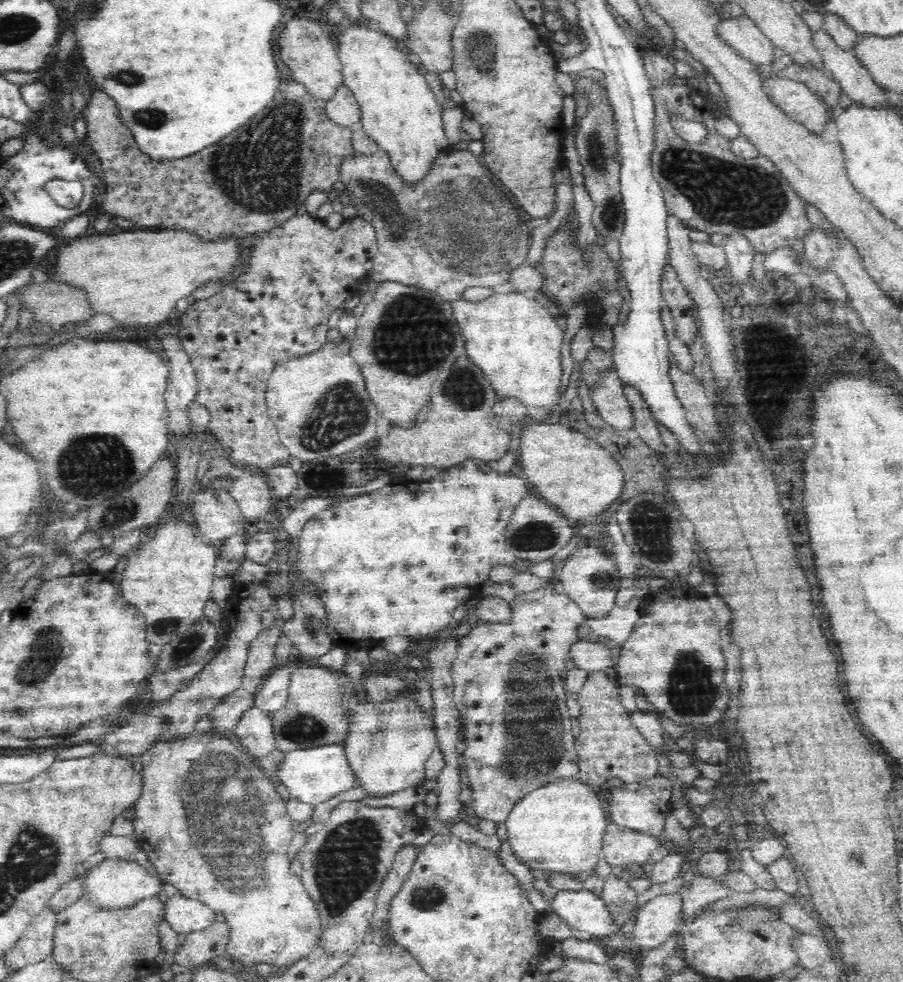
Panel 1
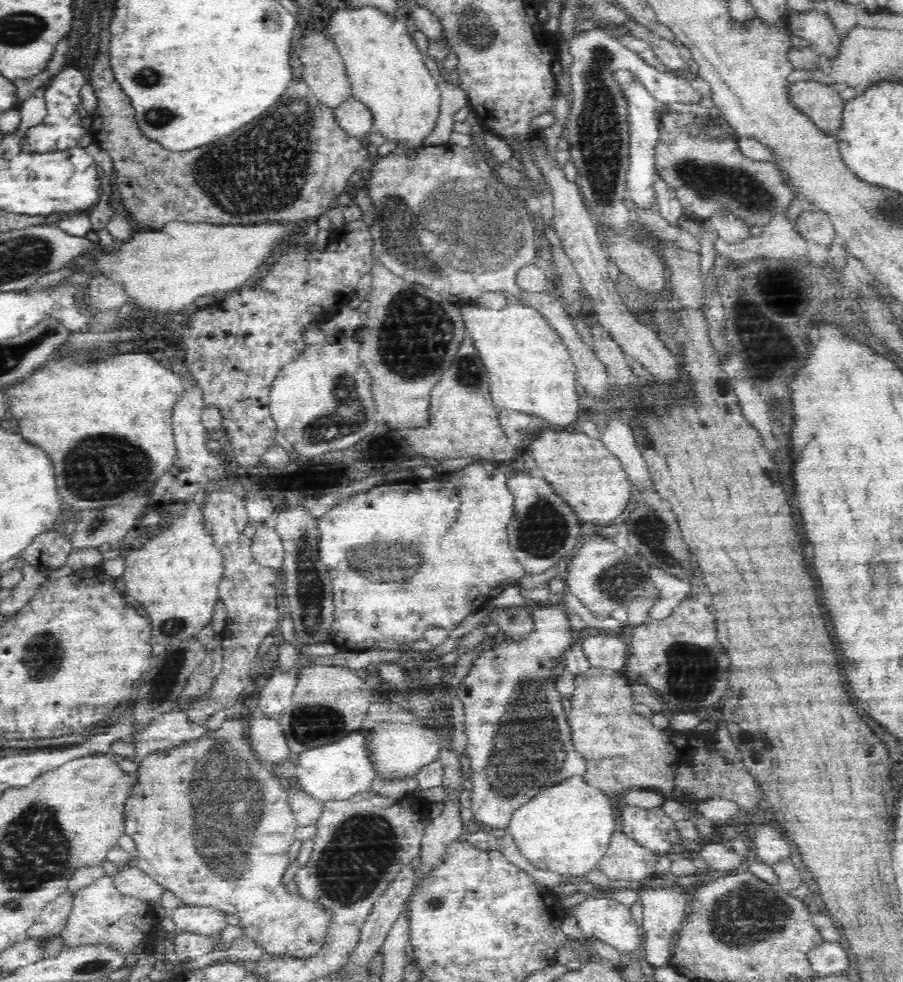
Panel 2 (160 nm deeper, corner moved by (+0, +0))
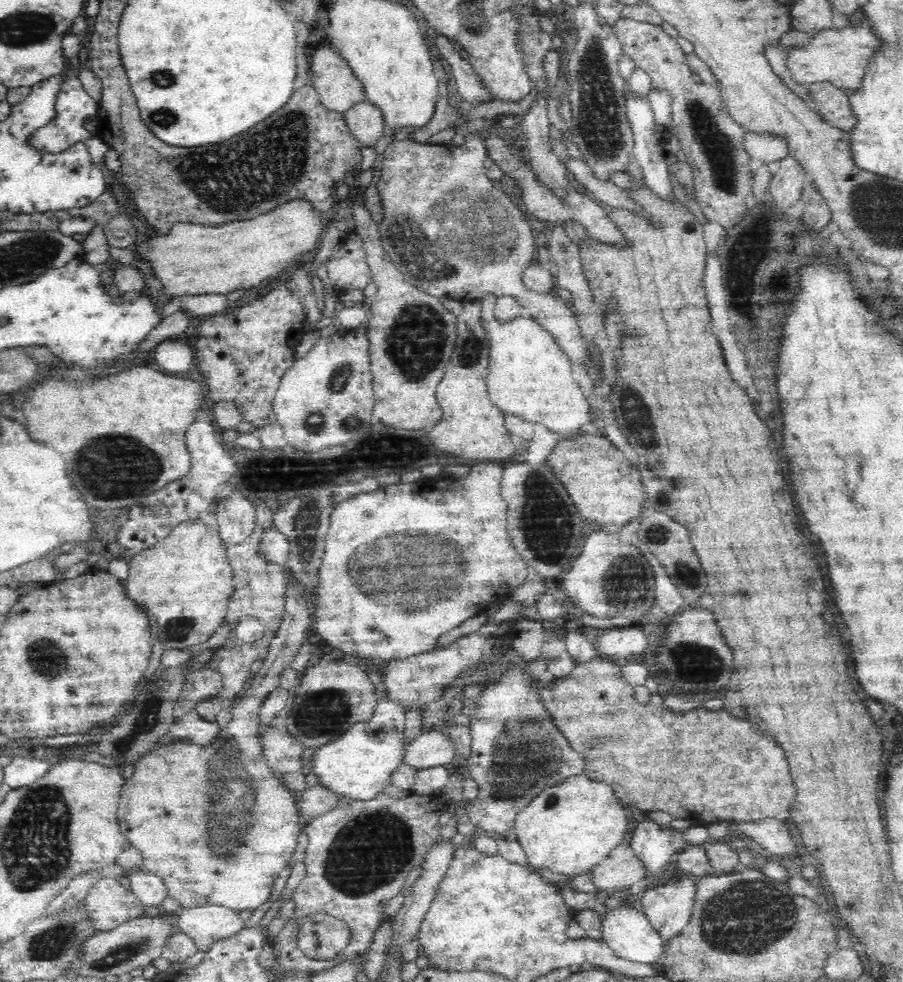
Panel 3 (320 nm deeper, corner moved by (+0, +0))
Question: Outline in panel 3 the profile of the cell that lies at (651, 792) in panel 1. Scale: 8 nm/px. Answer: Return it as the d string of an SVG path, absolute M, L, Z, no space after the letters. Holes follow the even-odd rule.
M645 818L642 822L638 822L632 830L632 836L628 838L632 850L637 854L639 859L644 861L644 865L648 867L648 877L659 876L662 880L664 870L668 868L674 854L681 852L693 845L704 845L709 839L709 832L704 824L691 824L686 832L682 833L676 828L671 828L669 824L658 824L650 818Z

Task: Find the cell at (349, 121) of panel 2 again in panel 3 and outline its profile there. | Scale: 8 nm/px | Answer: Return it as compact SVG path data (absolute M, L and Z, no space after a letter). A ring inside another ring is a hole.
M364 100L352 106L343 112L343 117L350 134L362 147L374 148L377 140L384 138L382 113L368 101Z

